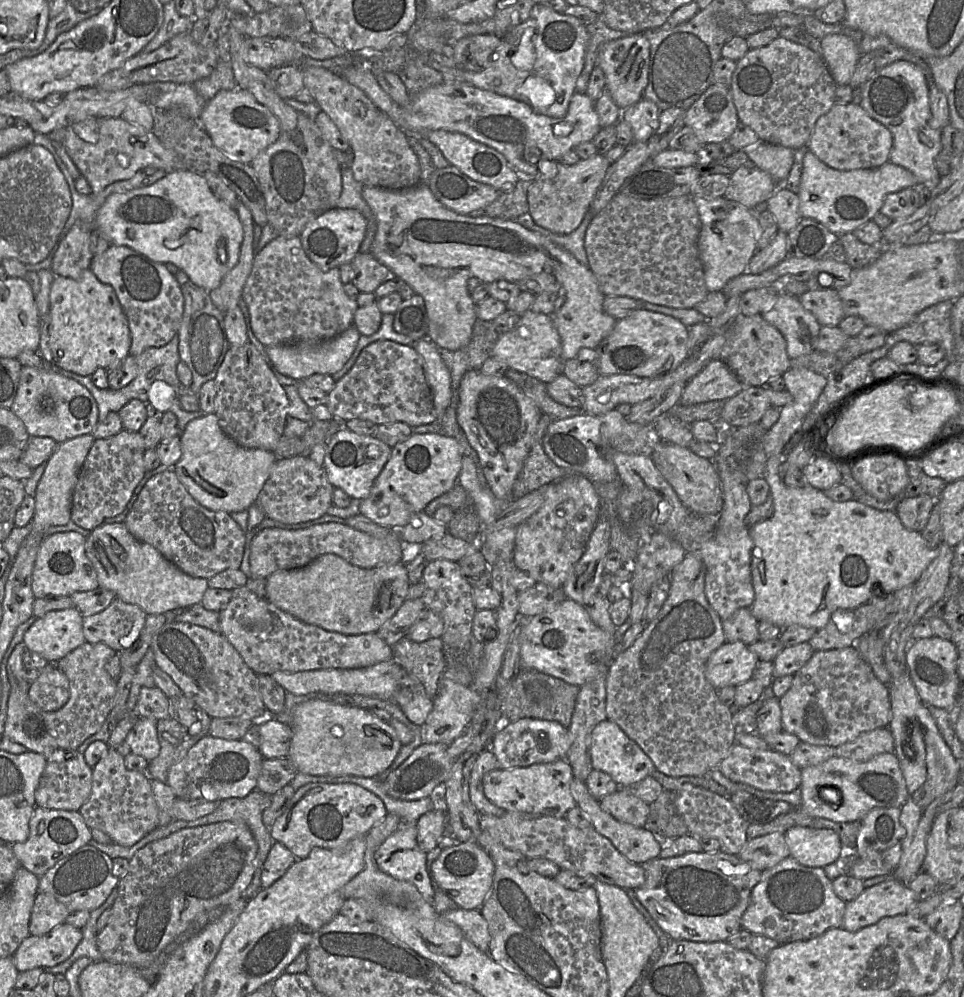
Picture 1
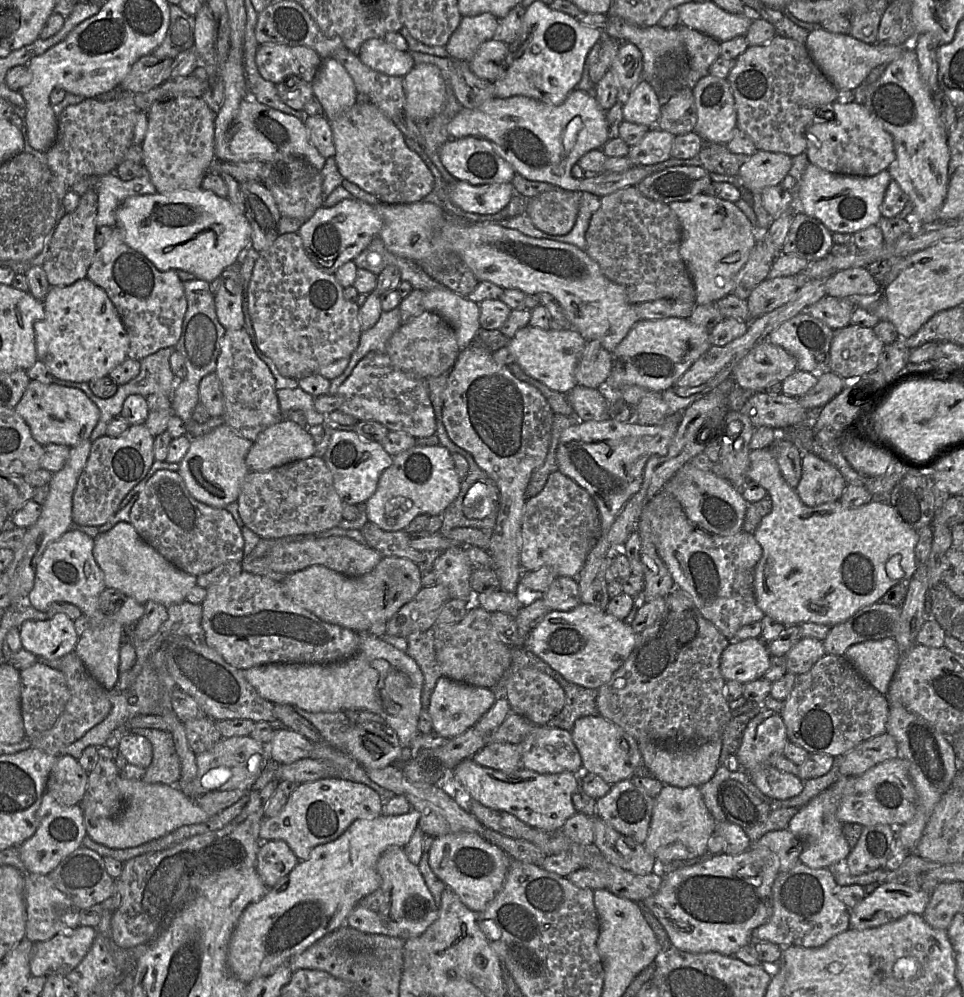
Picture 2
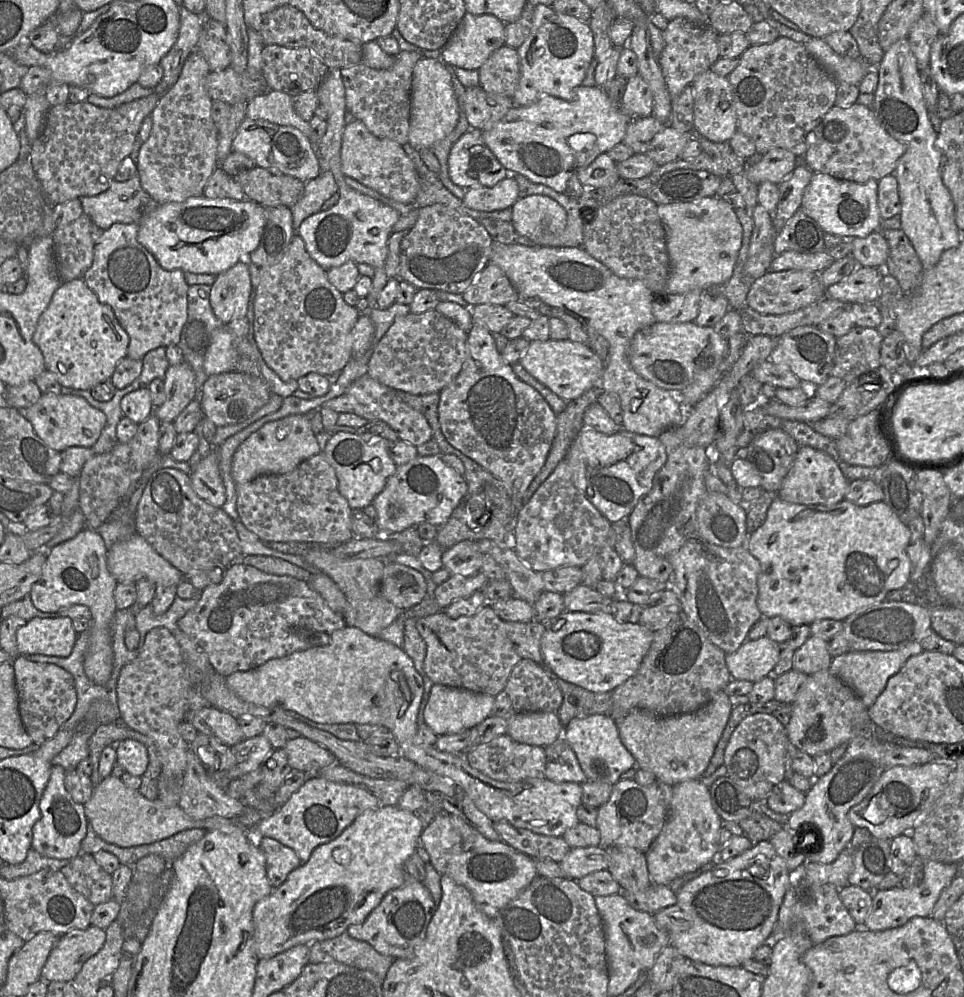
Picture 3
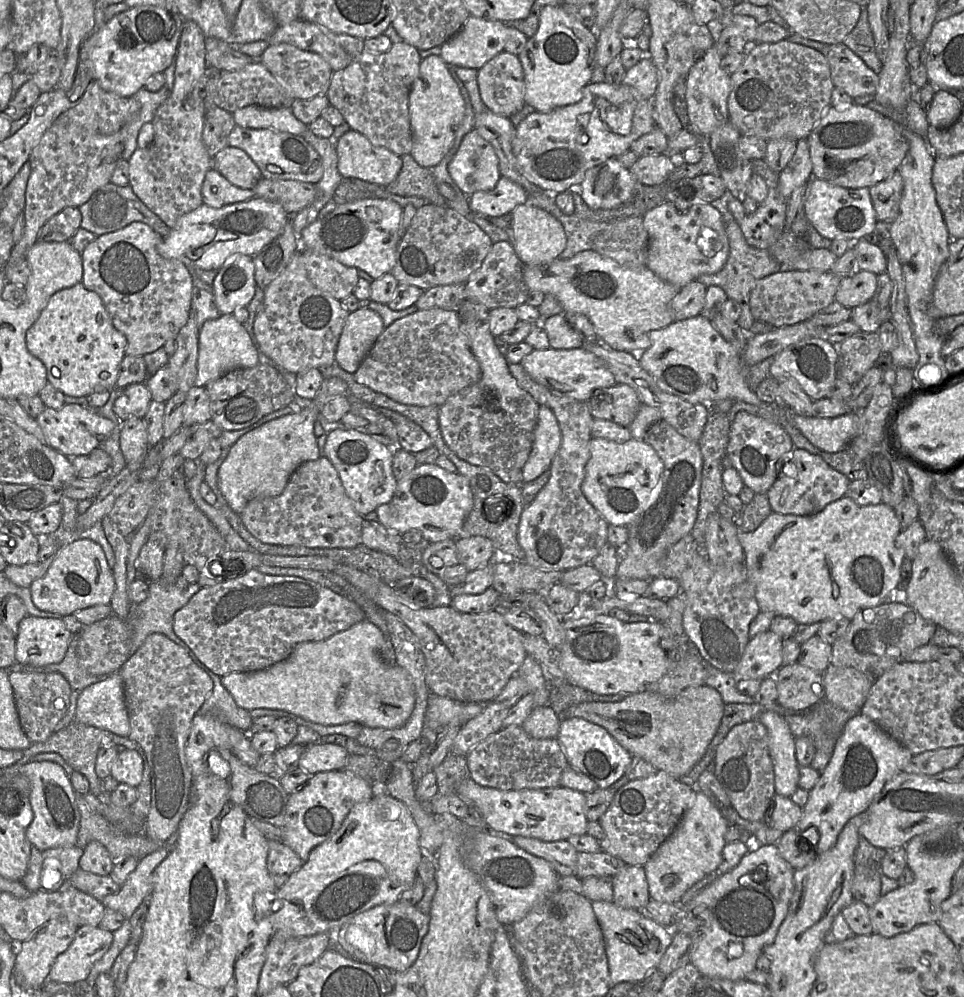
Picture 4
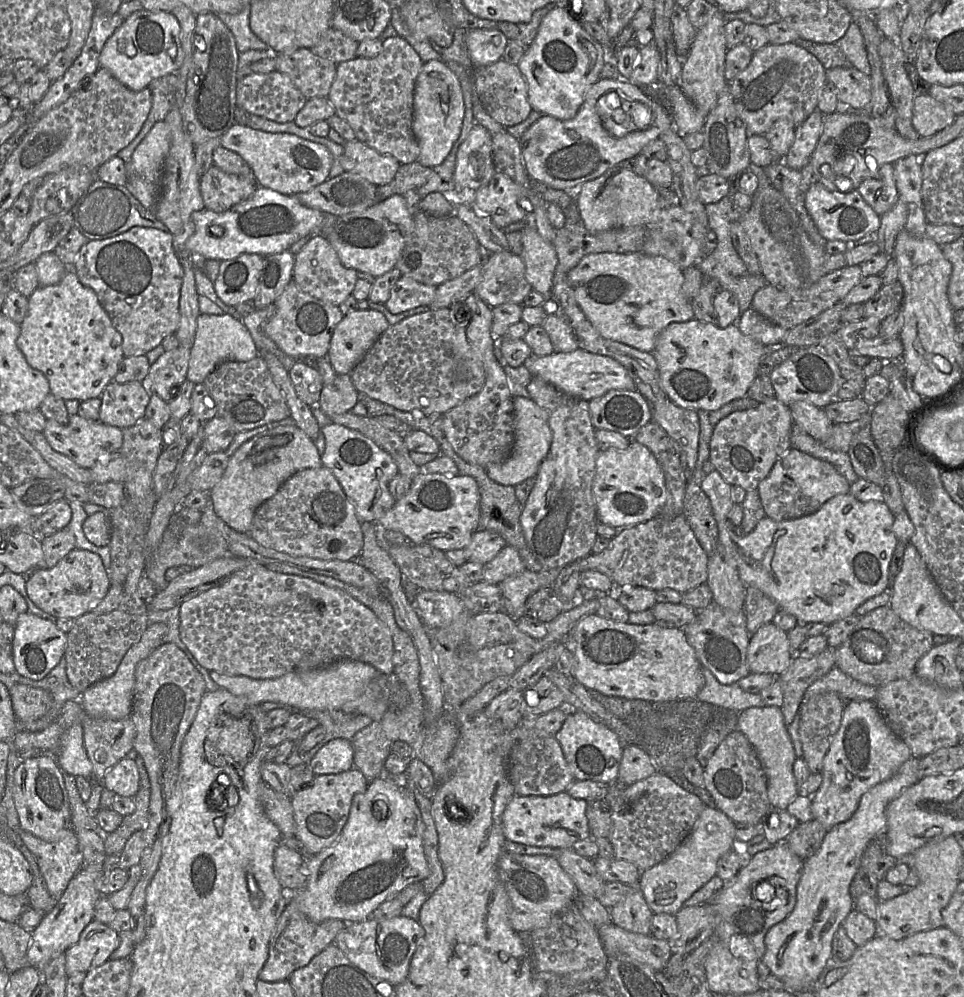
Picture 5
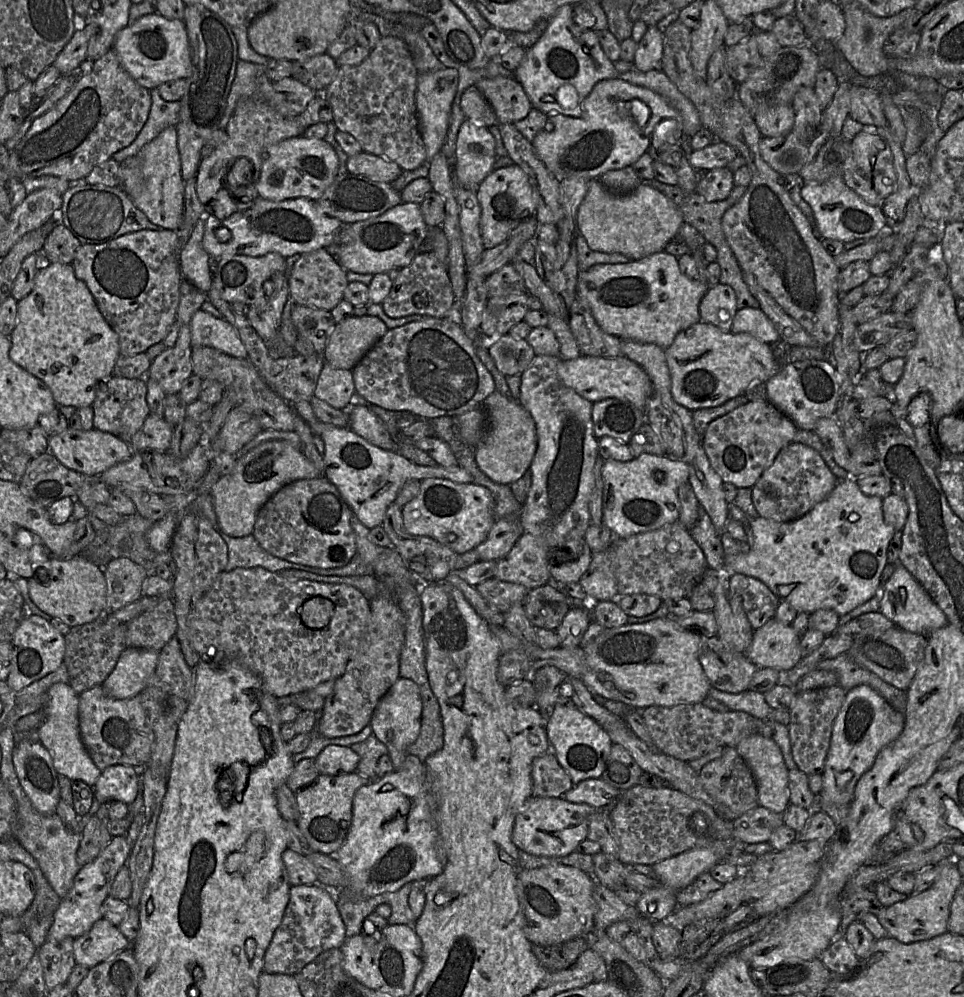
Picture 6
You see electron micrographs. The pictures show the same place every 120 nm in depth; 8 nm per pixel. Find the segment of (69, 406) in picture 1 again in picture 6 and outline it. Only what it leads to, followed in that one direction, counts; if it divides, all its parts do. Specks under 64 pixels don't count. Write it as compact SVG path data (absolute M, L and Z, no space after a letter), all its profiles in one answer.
M70 427L61 434L49 437L49 452L68 469L87 476L100 476L107 469L127 461L133 455L130 444L110 433L95 428L84 431Z

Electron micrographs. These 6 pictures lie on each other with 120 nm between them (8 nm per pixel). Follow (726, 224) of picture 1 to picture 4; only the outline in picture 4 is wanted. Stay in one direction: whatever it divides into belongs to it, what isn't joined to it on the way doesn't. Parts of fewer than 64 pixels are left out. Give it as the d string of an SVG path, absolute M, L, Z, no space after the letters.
M663 202L643 216L643 225L648 234L646 266L679 289L703 274L717 273L728 259L725 224L721 213L711 203L678 210L672 202Z

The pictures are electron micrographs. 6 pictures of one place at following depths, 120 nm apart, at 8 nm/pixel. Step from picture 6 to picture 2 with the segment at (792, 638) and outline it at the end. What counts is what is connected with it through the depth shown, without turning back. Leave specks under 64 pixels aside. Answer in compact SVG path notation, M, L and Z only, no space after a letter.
M760 638L731 640L720 659L720 671L726 681L745 684L763 677L770 666L767 643Z

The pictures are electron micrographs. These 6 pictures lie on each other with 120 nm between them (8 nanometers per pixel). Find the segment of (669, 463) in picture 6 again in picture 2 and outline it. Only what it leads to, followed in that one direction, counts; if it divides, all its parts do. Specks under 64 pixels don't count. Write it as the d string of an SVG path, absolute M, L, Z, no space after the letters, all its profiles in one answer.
M669 415L656 425L619 422L611 418L602 421L578 420L563 431L557 449L559 471L593 498L600 514L602 535L610 530L627 502L641 488L644 468L650 457L667 453L681 415Z

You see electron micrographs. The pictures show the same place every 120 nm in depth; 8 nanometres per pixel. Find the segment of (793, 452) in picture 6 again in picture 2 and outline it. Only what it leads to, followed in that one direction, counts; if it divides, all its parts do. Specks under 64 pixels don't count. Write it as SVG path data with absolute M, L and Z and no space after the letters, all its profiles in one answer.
M813 451L803 452L802 474L795 488L801 501L810 507L839 501L847 483L841 472Z

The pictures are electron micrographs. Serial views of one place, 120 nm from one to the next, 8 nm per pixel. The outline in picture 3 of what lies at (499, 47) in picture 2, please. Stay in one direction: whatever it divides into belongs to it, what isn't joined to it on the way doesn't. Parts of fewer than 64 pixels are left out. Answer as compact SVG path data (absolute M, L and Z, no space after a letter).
M503 45L478 69L480 86L489 93L512 98L520 79L517 50Z

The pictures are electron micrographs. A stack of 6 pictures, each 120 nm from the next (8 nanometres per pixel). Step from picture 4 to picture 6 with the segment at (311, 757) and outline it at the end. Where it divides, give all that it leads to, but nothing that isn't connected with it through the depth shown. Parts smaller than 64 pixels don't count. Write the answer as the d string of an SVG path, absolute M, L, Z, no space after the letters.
M331 744L315 758L320 774L339 775L357 770L360 756L350 746Z

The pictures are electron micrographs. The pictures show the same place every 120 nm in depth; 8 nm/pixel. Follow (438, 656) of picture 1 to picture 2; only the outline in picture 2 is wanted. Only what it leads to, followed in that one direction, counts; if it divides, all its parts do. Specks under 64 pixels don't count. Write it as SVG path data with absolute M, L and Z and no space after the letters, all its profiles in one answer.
M432 630L416 631L406 638L406 653L414 659L424 676L421 702L422 708L427 709L436 682L443 676L436 658Z

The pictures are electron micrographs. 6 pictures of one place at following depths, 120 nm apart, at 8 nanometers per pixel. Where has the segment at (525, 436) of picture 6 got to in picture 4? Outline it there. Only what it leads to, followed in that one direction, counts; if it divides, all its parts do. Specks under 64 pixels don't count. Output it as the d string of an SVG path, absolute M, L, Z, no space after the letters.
M540 405L532 449L522 471L523 483L532 481L550 468L561 439L555 414L548 406Z

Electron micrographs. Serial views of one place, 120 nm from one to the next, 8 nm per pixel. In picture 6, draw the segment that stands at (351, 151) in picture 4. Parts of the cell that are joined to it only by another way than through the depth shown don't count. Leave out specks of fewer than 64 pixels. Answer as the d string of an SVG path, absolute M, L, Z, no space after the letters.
M364 151L348 156L346 169L350 174L363 175L374 181L387 183L391 183L402 172L395 162Z

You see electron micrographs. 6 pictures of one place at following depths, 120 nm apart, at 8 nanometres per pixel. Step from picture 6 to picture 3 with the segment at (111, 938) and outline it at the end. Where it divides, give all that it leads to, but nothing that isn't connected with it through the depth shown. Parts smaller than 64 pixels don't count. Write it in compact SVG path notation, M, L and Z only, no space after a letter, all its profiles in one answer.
M97 926L73 929L61 935L42 969L46 981L74 980L84 963L104 945L106 932Z

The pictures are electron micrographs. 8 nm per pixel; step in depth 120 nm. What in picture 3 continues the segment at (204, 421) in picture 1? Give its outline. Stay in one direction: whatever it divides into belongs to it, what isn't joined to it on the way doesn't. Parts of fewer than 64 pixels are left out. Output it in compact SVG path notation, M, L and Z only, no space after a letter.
M212 447L208 456L203 458L189 474L191 485L196 494L214 507L222 507L226 501L226 490L219 470L218 453Z

